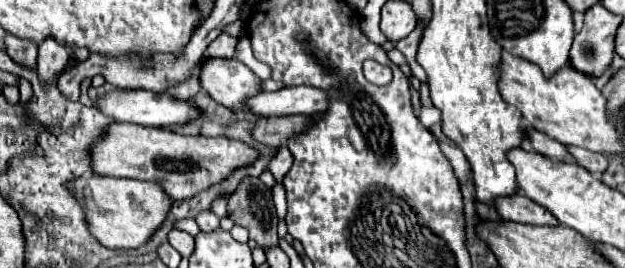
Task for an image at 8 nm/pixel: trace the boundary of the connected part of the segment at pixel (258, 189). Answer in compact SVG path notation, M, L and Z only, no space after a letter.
M245 179L229 197L227 213L235 225L249 231L249 239L253 239L257 247L263 251L277 247L277 213L271 191L261 179Z

